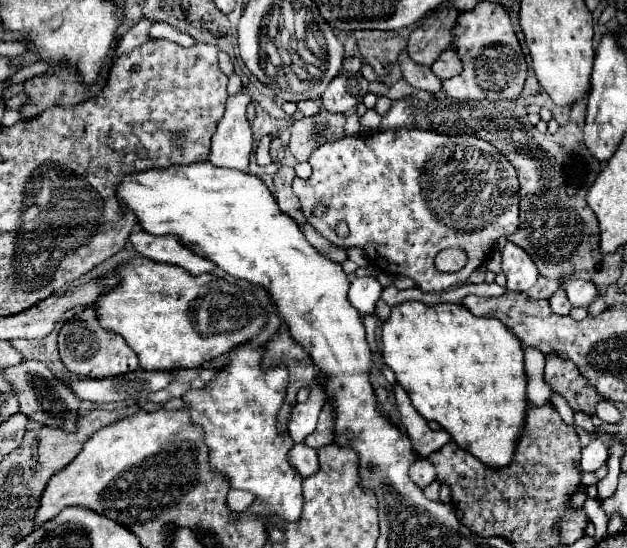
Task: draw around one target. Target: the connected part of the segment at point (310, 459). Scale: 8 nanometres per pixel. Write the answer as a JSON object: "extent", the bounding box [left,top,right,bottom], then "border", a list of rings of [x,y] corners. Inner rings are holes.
{"extent":[288,443,318,477],"border":[[[296,443],[292,449],[290,449],[290,455],[288,455],[292,467],[302,475],[302,477],[310,477],[318,471],[318,453],[316,449],[312,447],[306,447],[304,443]]]}

